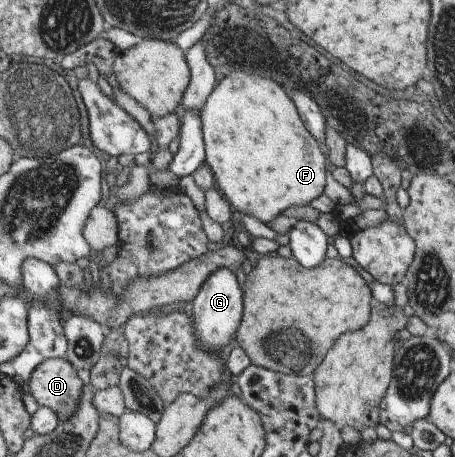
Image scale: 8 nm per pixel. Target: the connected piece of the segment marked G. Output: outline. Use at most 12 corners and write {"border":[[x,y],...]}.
{"border":[[230,267],[214,271],[193,302],[195,335],[228,351],[243,322],[245,292]]}

